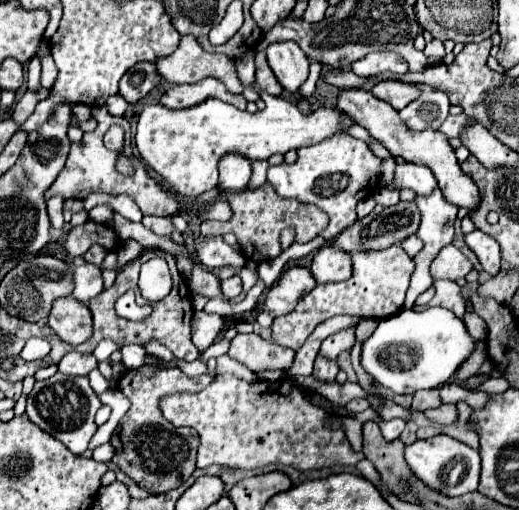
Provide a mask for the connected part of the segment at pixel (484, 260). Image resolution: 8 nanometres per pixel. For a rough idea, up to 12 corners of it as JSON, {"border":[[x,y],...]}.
{"border":[[476,229],[464,241],[490,275],[500,269],[498,243]]}

